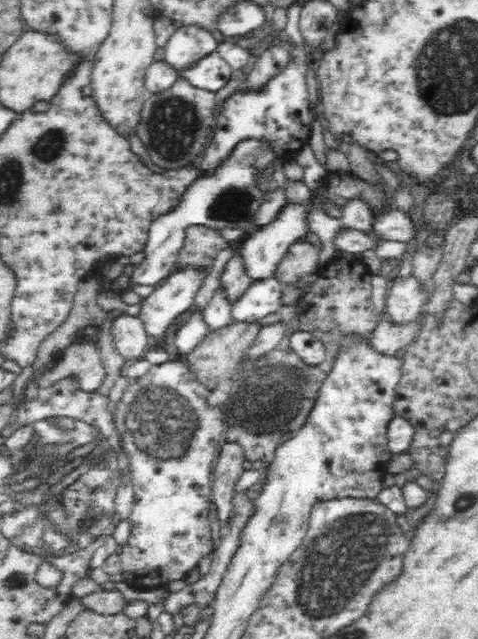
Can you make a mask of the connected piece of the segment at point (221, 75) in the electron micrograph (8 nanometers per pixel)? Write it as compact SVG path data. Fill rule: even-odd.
M215 51L181 70L179 75L199 89L216 92L231 79L232 72L232 67Z

